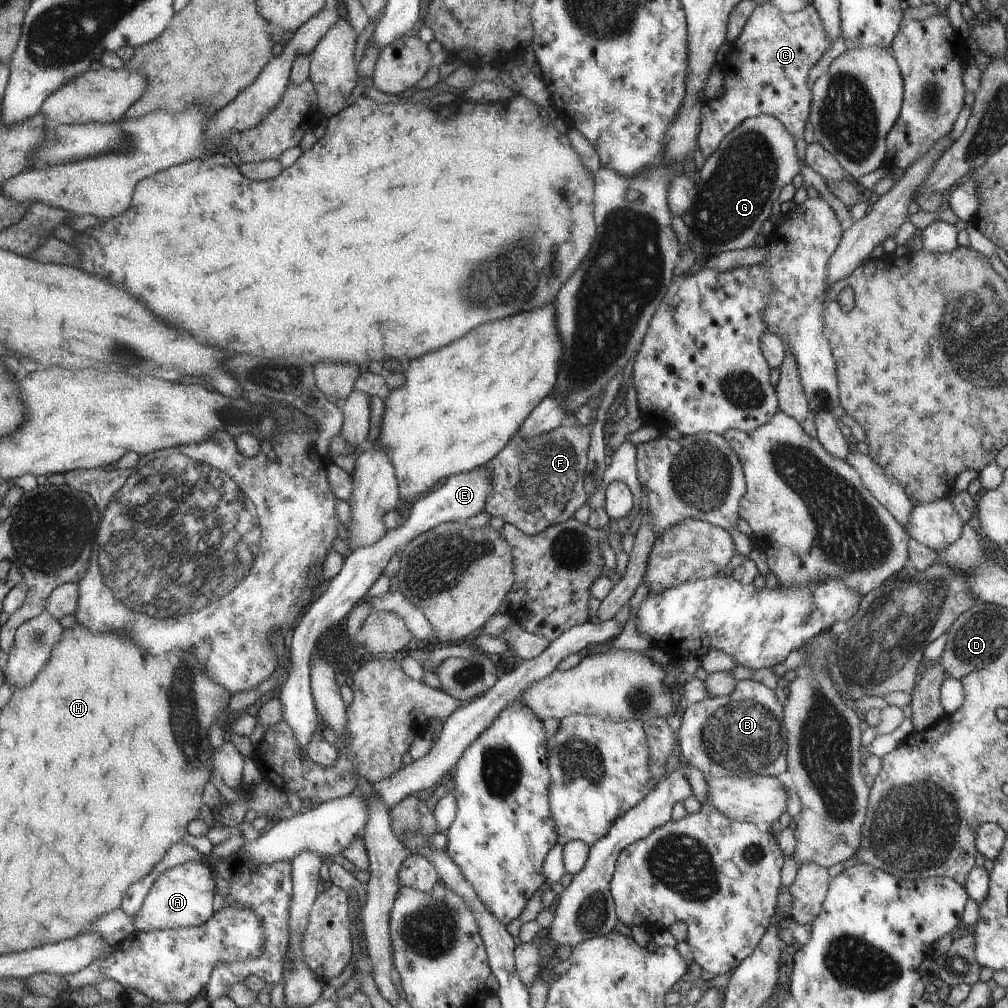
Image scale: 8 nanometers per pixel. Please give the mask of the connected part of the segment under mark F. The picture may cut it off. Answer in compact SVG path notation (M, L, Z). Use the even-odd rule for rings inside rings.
M593 425L556 427L536 438L514 434L510 442L489 463L492 490L486 498L484 511L499 516L527 535L540 534L553 524L568 520L586 500L582 484L586 470L586 452L589 452Z

